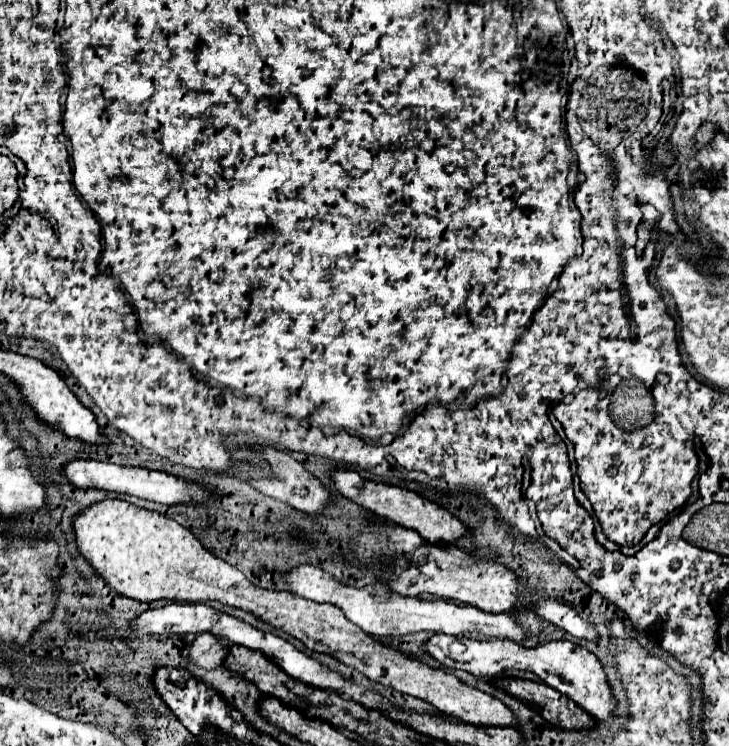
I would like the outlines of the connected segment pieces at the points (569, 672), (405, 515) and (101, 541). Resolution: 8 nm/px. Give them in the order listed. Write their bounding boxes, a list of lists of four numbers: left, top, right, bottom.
[[426,633,614,721],[330,471,466,543],[74,499,518,727]]

